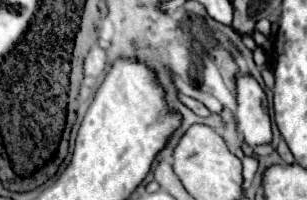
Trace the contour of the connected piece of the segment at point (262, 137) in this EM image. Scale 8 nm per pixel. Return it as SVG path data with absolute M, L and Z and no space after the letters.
M237 74L237 128L249 146L273 140L267 96L255 78L245 74Z

